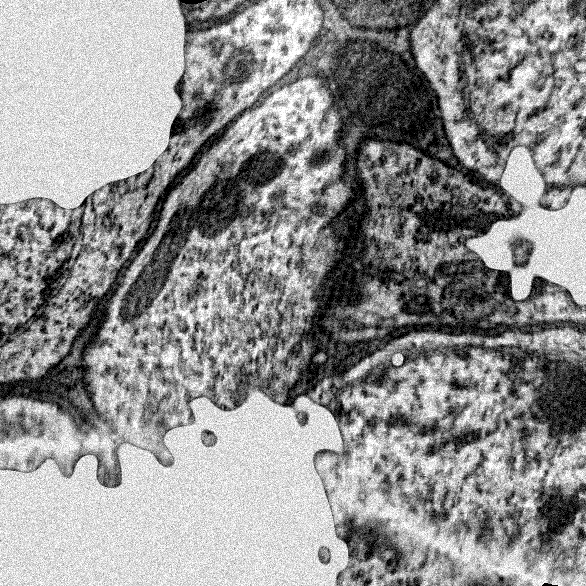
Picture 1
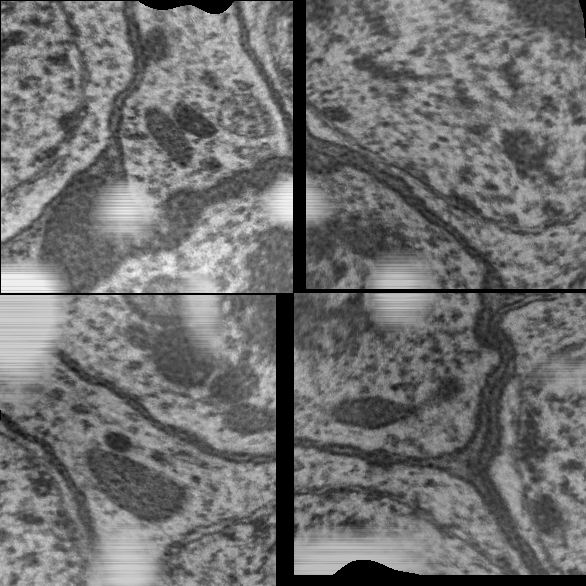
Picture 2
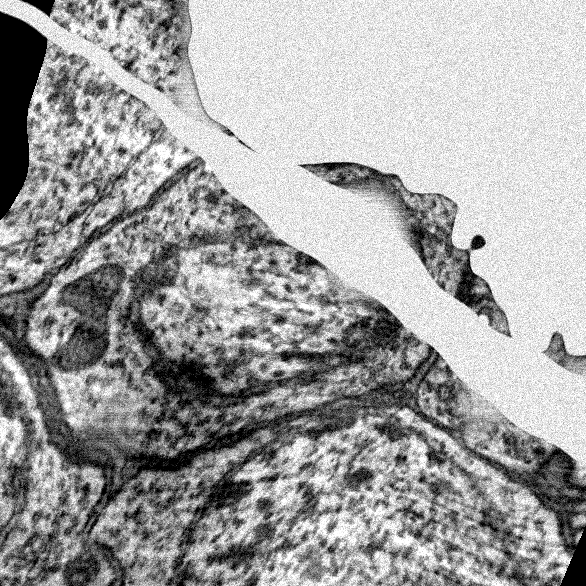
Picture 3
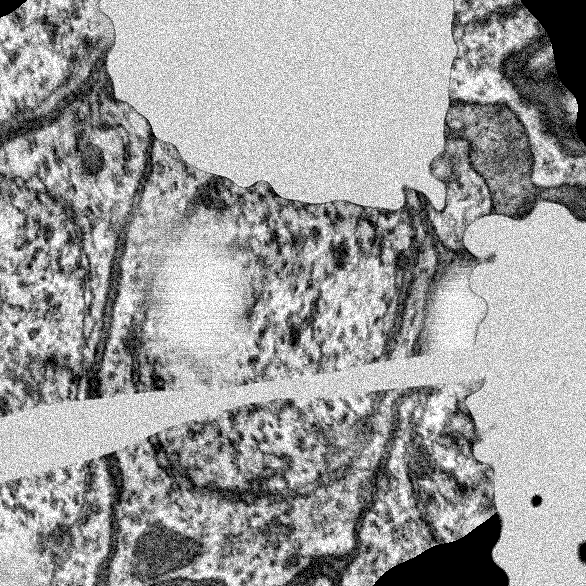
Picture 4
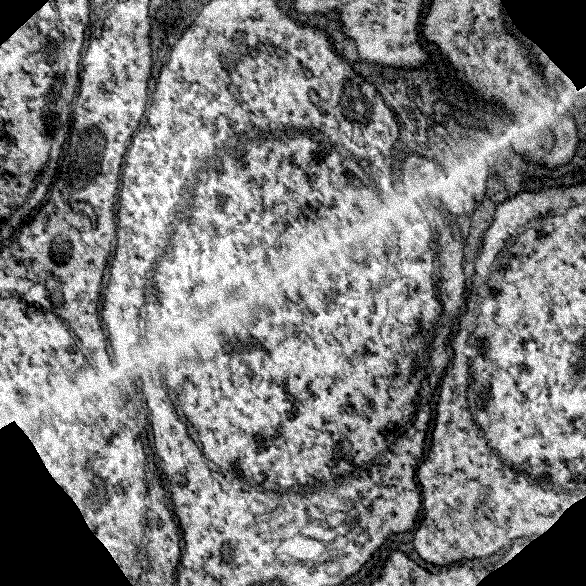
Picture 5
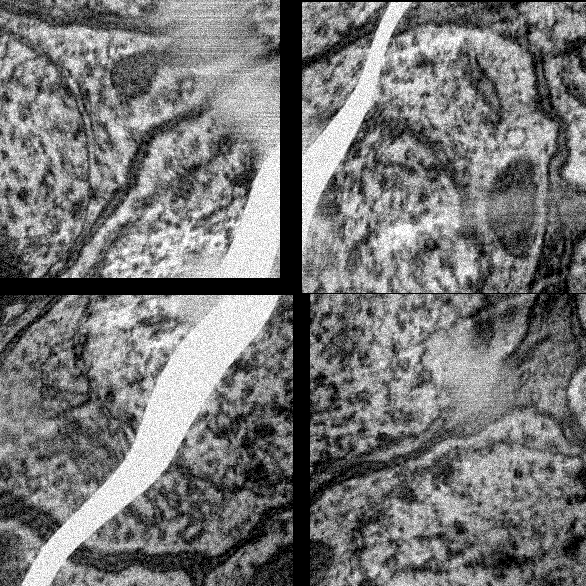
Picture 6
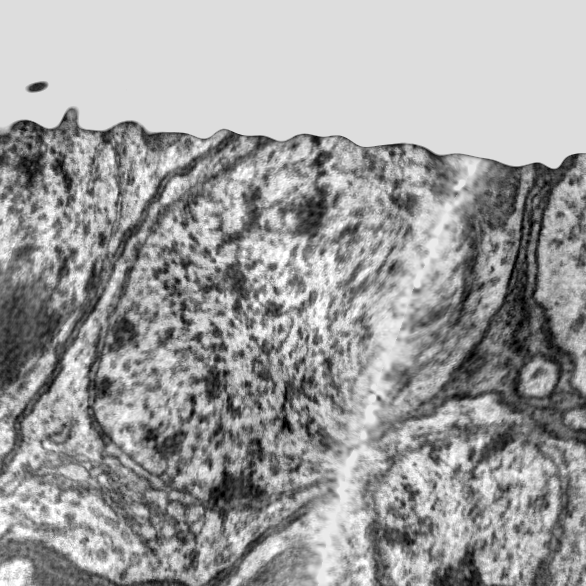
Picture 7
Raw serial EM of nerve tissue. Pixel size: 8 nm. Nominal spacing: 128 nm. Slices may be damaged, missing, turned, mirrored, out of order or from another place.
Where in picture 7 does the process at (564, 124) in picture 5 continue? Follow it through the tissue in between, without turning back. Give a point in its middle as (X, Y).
(538, 379)

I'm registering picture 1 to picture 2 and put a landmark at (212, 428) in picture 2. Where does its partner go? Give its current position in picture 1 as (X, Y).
(187, 183)

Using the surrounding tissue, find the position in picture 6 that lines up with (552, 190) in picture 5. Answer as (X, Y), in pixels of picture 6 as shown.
(581, 417)

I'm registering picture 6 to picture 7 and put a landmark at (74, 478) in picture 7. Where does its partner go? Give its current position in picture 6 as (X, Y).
(44, 436)

